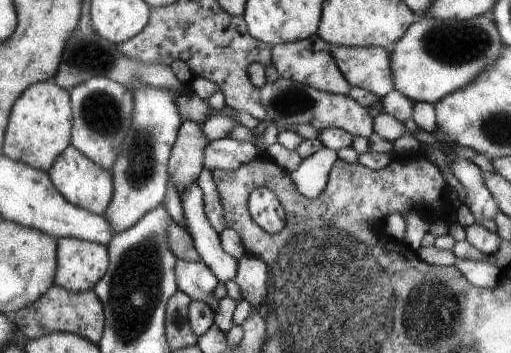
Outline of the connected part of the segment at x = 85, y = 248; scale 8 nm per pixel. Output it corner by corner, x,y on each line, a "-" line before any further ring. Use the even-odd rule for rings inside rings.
58,237
56,244
54,284
74,292
93,290
109,266
107,246
72,237

